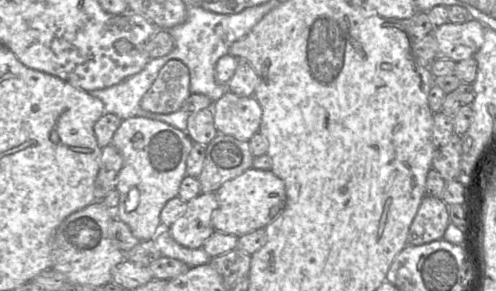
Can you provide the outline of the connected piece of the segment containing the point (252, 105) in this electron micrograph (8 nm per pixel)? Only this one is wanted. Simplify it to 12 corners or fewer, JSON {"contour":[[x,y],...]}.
{"contour":[[227,90],[212,104],[218,133],[249,141],[262,109]]}

